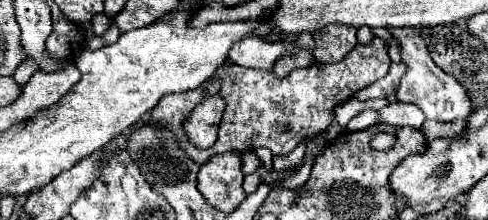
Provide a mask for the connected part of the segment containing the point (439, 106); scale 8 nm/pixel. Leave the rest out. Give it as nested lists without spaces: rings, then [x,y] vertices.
[[[404,27],[404,29],[390,29],[390,33],[400,41],[402,45],[402,61],[408,65],[406,75],[400,81],[400,87],[396,89],[396,99],[402,103],[414,103],[418,109],[424,111],[426,119],[436,121],[456,121],[466,119],[472,113],[472,101],[468,97],[468,91],[460,81],[444,73],[440,67],[434,65],[434,61],[428,55],[426,43],[420,37],[420,29]]]

